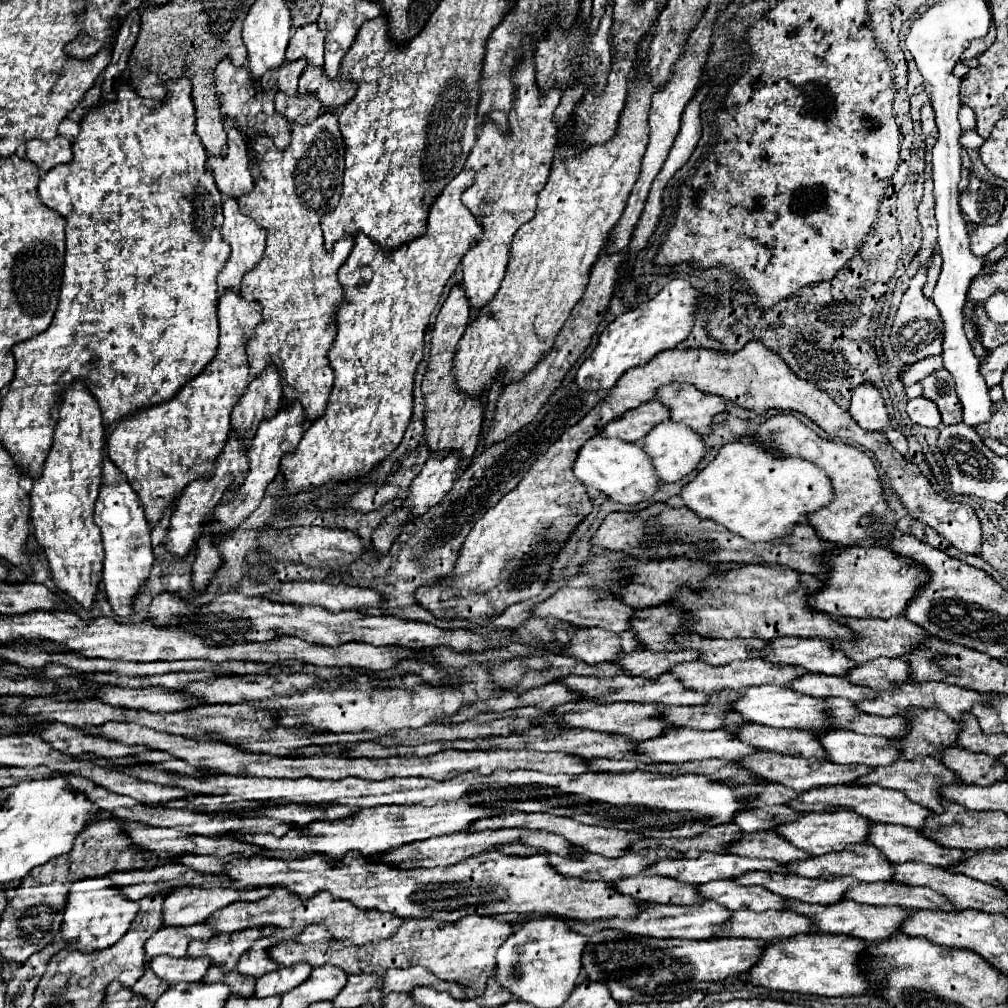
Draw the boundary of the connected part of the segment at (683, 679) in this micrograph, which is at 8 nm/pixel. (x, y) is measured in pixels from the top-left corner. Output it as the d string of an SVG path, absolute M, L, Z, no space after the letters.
M760 658L756 660L738 660L738 662L730 662L726 666L710 666L702 660L696 662L686 662L686 664L678 664L678 668L670 668L670 674L674 674L682 686L686 686L688 690L700 690L700 692L714 692L714 690L722 690L722 688L730 688L730 690L742 690L748 686L756 686L756 684L776 684L776 686L788 686L790 680L798 678L800 674L804 674L806 670L798 668L798 666L786 666L786 664L770 664L764 662Z

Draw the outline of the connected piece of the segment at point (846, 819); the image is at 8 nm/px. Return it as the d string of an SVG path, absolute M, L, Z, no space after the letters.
M836 810L836 812L806 812L802 816L798 816L792 822L784 822L778 824L774 828L774 832L778 832L778 836L784 836L790 844L794 844L796 848L812 854L812 856L820 856L832 850L844 850L848 844L858 844L866 840L868 834L868 818L862 818L850 810Z

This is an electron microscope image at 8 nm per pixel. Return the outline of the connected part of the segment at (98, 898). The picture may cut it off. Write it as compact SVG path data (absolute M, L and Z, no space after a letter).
M102 888L102 890L90 890L90 892L70 892L64 908L64 920L62 920L62 940L66 946L80 950L84 954L110 948L116 944L126 932L130 922L134 920L138 912L138 902L132 902L124 896L120 896L114 888Z

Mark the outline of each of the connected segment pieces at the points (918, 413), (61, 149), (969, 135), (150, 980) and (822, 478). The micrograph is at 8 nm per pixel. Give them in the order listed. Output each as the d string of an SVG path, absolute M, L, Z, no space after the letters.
M922 396L910 400L908 406L906 406L906 412L908 412L910 420L920 424L920 426L938 428L942 424L942 418L940 418L940 412L938 412L936 404L926 400L926 398L922 398Z
M56 136L52 140L28 140L26 148L28 148L28 160L34 162L40 170L48 172L50 168L70 162L72 160L72 142L64 136Z
M970 130L970 132L962 132L962 138L960 138L960 144L966 148L966 150L978 150L982 146L982 136L976 134L976 130Z
M146 972L130 990L134 994L144 996L148 1002L156 1002L158 996L162 996L168 990L168 986L170 984L164 982L164 980L160 980L158 976L154 976L154 972Z
M730 442L682 488L680 498L698 516L710 518L746 540L764 542L786 536L808 512L826 506L832 500L832 486L826 474L812 462L778 458L754 444Z

